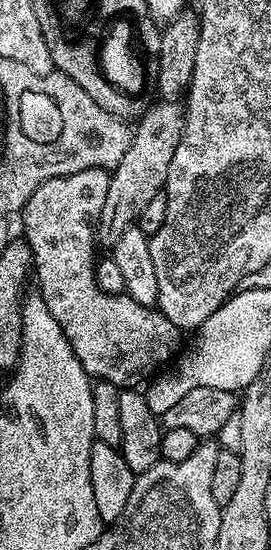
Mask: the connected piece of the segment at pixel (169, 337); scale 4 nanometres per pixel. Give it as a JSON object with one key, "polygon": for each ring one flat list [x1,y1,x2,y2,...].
{"polygon":[[83,170,46,180,24,205,23,237,32,250,38,292,70,340,84,371,102,382,136,388,140,381,151,379,159,366,177,357,182,331,159,309,138,304,127,292,111,294,98,288,97,226,106,204,109,177,107,170]]}

